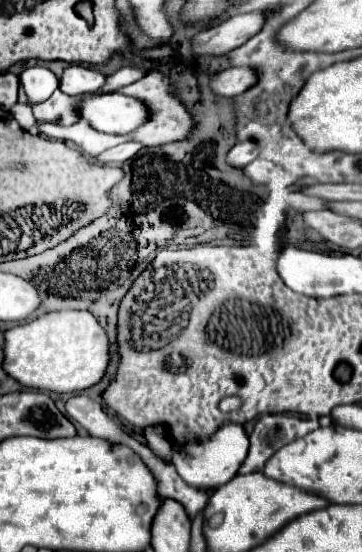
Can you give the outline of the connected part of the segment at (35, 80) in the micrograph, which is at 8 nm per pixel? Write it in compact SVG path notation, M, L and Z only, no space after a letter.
M29 67L19 75L19 79L25 85L25 93L31 105L43 103L57 89L55 73L45 67Z

